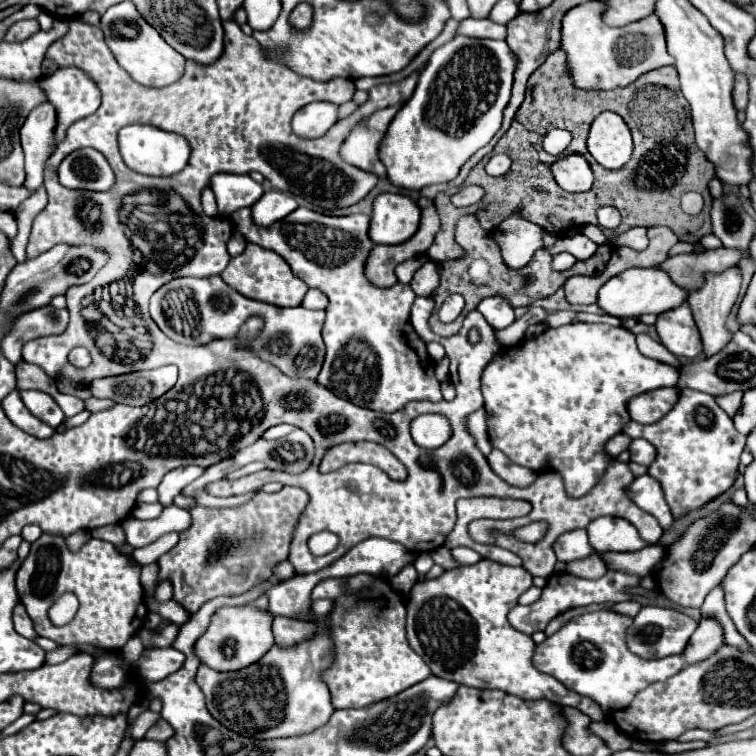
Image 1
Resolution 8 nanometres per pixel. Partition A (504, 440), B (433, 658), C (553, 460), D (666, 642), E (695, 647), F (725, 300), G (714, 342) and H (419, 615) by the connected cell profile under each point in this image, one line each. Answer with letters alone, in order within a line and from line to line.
A C
B H
D
E
F G

